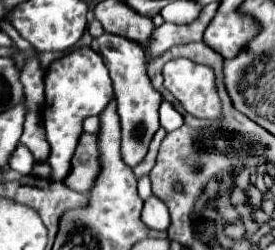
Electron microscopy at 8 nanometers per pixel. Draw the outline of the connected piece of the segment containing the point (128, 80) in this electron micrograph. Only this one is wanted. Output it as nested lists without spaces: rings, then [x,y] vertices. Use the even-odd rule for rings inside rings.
[[[103,34],[93,40],[91,48],[103,58],[103,64],[107,66],[111,80],[115,82],[115,96],[117,96],[117,114],[121,118],[121,154],[127,166],[135,166],[143,160],[147,154],[147,146],[159,128],[159,106],[163,102],[163,96],[153,88],[149,76],[147,76],[147,62],[141,46],[137,42],[131,42],[121,36]]]

